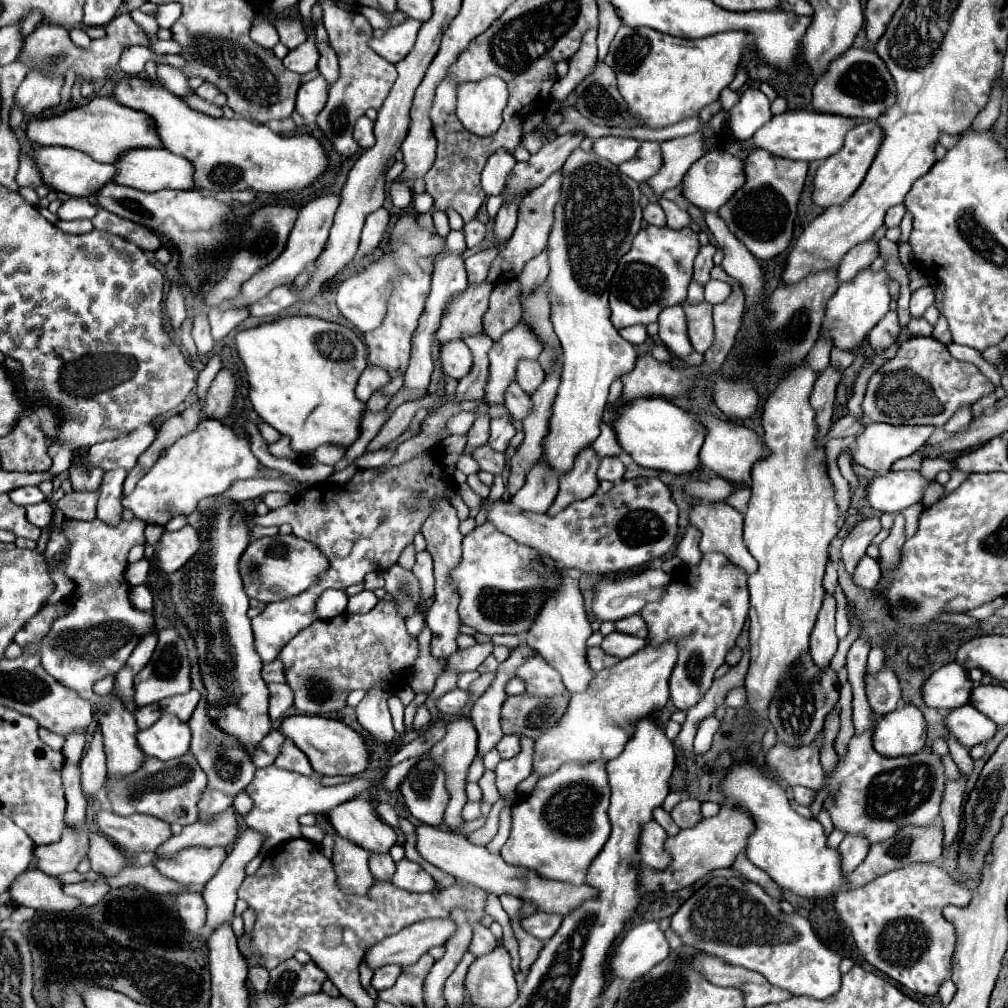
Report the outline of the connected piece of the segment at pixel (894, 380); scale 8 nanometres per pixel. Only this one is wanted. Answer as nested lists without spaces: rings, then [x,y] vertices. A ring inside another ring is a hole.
[[[911,337],[909,341],[905,341],[897,355],[887,361],[883,367],[879,367],[867,383],[867,391],[861,403],[863,415],[867,415],[871,421],[881,421],[881,423],[889,423],[889,425],[935,425],[935,427],[943,427],[953,415],[955,411],[959,411],[963,405],[973,405],[975,401],[979,401],[983,395],[993,393],[995,387],[993,383],[981,375],[981,371],[975,365],[969,365],[965,361],[955,359],[947,347],[943,343],[939,343],[933,337]]]

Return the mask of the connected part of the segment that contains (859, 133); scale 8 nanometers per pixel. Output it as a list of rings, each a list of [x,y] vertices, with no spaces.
[[[861,121],[855,129],[851,129],[845,137],[843,149],[831,155],[829,159],[825,159],[825,163],[817,169],[813,179],[813,193],[811,193],[813,203],[821,209],[827,209],[827,207],[843,205],[845,201],[849,201],[851,193],[857,191],[857,187],[865,179],[867,169],[871,167],[879,145],[881,145],[881,129],[877,129],[873,121]]]

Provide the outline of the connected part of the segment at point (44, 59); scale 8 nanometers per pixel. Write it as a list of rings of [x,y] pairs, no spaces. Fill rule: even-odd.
[[[123,13],[123,15],[117,15],[111,23],[105,25],[105,35],[101,39],[95,39],[92,44],[83,49],[77,47],[71,39],[69,39],[69,31],[65,27],[59,27],[59,25],[49,25],[49,23],[41,23],[25,41],[23,41],[23,49],[17,57],[17,61],[25,63],[29,69],[37,69],[41,73],[45,73],[47,77],[65,77],[69,69],[75,71],[75,75],[83,81],[99,81],[99,79],[105,79],[109,69],[115,69],[119,59],[121,59],[121,53],[131,47],[131,45],[143,45],[147,47],[151,41],[147,37],[147,33],[131,19],[129,13]],[[45,63],[45,69],[41,69],[39,65]]]

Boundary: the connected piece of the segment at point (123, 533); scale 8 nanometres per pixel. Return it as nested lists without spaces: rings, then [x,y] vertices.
[[[137,517],[131,521],[121,519],[117,525],[107,525],[101,519],[65,521],[67,553],[63,567],[65,575],[73,579],[75,591],[69,597],[69,609],[51,623],[49,633],[41,641],[25,645],[23,653],[37,653],[45,671],[83,699],[91,699],[95,681],[115,675],[125,665],[137,641],[149,629],[155,629],[153,613],[139,611],[129,603],[131,585],[125,581],[129,549],[145,543],[145,527],[147,523]]]

